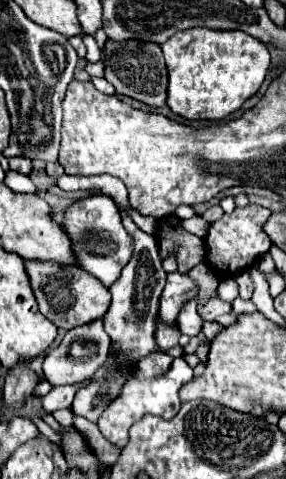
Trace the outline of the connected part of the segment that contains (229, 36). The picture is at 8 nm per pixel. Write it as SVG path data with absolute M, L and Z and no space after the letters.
M190 28L174 34L162 44L168 68L168 106L186 120L222 120L252 98L270 66L270 52L264 42L240 30Z

